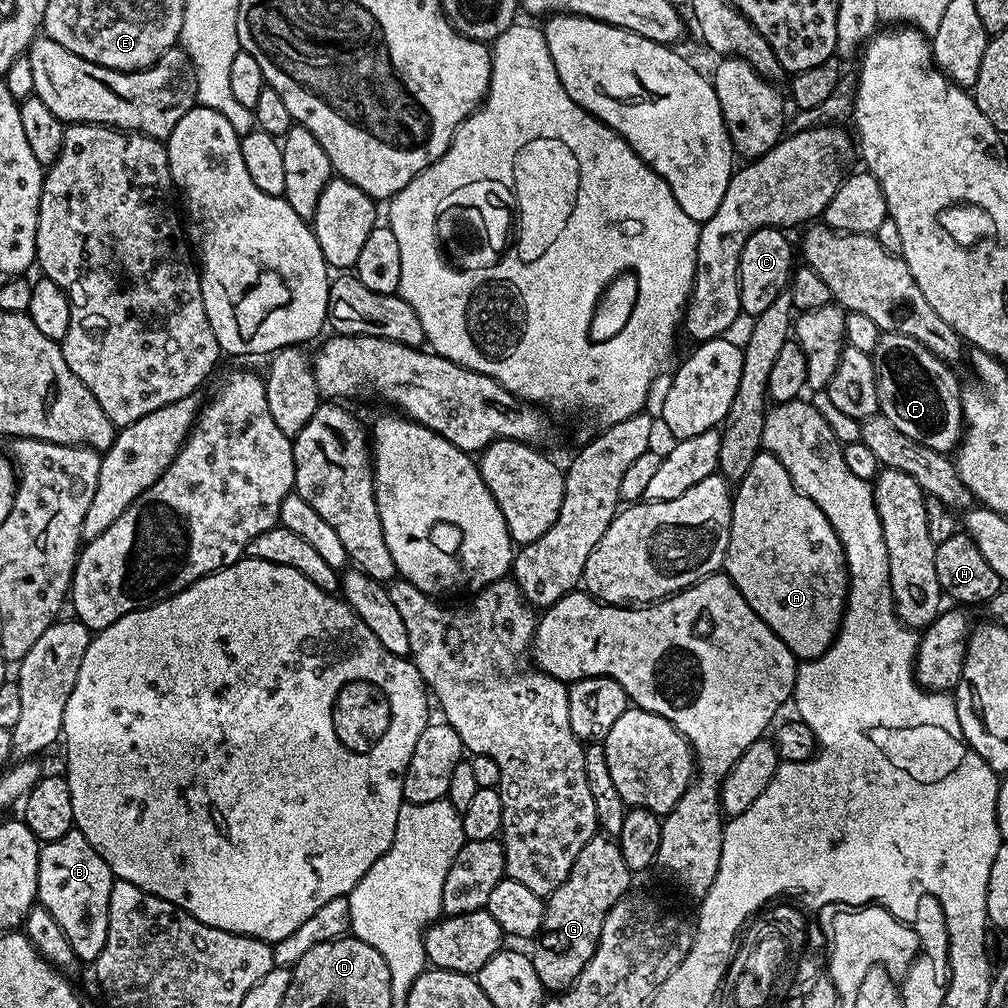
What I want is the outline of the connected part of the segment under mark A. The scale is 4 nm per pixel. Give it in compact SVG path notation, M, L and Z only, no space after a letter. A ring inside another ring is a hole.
M760 451L754 458L754 462L750 462L750 470L746 470L744 477L735 485L732 497L730 542L724 555L723 571L732 579L734 586L742 594L742 598L750 602L750 610L754 610L754 614L758 614L758 618L762 618L762 622L766 622L766 626L770 626L770 630L774 630L774 634L778 634L778 638L782 638L782 642L786 642L789 650L801 661L815 660L830 647L832 639L836 637L836 631L840 629L840 621L844 619L844 606L848 599L848 563L844 557L842 542L834 526L830 526L826 514L822 514L822 510L818 510L818 506L814 506L814 502L810 502L806 494L798 491L790 474L786 474L786 466L782 466L782 462L774 458L774 454Z

